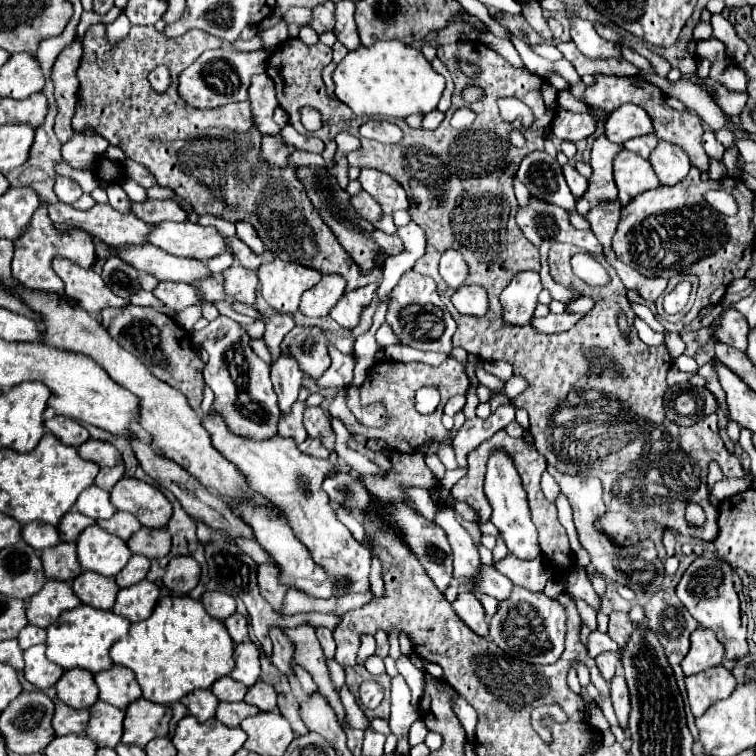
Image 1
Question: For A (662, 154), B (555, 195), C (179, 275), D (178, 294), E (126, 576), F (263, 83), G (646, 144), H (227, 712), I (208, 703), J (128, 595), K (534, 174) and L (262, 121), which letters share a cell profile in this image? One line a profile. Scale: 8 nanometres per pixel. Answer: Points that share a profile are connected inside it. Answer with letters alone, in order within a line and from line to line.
A
B K
C
D
E
F L
G
H
I
J

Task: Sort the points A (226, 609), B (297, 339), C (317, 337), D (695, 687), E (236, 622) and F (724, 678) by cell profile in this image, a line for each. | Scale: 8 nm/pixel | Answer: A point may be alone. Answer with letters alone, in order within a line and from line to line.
A
B C
D F
E

